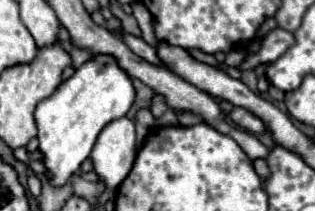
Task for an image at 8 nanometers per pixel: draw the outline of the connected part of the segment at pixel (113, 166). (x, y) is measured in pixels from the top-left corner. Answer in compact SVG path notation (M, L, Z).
M120 117L100 133L96 147L92 149L92 165L100 183L106 189L116 189L124 175L132 169L136 157L136 129L128 117Z

